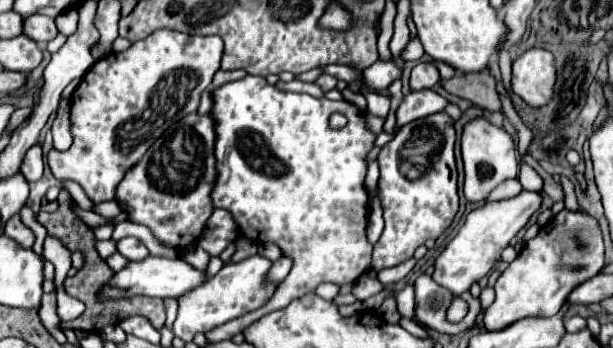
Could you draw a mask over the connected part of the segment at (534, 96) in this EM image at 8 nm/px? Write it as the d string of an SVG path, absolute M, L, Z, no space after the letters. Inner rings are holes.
M527 49L513 61L513 93L531 107L547 105L549 97L553 97L555 77L553 55L545 49Z

